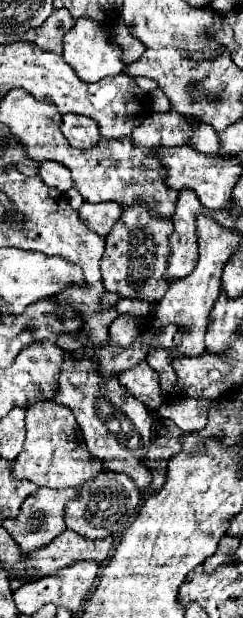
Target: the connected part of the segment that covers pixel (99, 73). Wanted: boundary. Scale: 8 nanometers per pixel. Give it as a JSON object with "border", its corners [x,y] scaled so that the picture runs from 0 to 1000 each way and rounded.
{"border":[[[354,28],[313,31],[313,40],[263,57],[263,99],[346,134],[387,134],[444,121],[486,121],[510,112],[502,79],[461,66],[461,40],[403,37]]]}

